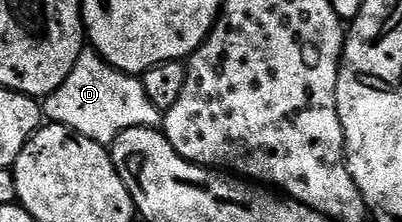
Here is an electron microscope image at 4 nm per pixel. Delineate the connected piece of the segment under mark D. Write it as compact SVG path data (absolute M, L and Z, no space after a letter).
M92 47L82 48L71 75L50 97L44 98L43 117L46 122L66 125L87 139L106 147L112 146L113 140L123 131L143 127L155 129L162 124L163 113L147 99L140 76L124 73L108 65Z

